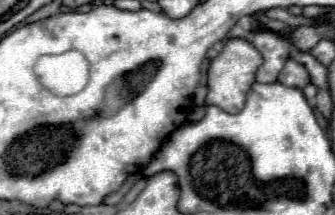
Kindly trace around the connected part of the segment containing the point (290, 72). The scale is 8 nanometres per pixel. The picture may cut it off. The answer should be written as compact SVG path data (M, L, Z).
M288 59L284 69L280 71L280 77L278 77L280 83L288 85L288 87L300 87L304 89L308 83L310 83L310 75L306 71L306 67L294 59Z

